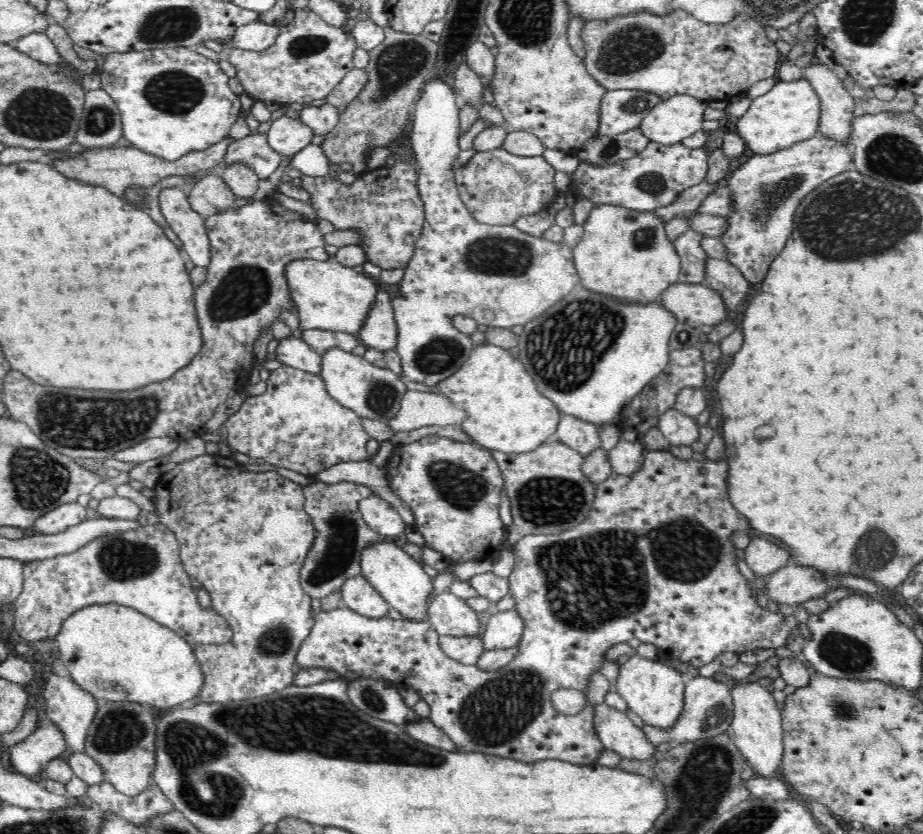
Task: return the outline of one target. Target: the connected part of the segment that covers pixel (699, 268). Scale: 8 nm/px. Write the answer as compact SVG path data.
M686 231L676 238L674 251L682 259L682 266L678 276L679 282L688 284L702 284L704 282L704 264L709 256L702 250L702 238L705 234L696 231Z

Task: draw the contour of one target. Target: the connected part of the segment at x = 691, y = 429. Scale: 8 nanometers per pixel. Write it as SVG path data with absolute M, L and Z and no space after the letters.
M674 407L659 417L656 428L674 446L690 446L700 438L702 420L684 415Z

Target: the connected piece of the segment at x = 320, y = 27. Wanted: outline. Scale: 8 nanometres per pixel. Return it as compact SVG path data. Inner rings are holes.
M292 8L274 24L280 32L276 42L262 50L227 48L227 58L236 69L237 77L255 100L270 100L280 104L310 104L326 99L330 91L352 68L356 39L344 29L328 24L311 9Z

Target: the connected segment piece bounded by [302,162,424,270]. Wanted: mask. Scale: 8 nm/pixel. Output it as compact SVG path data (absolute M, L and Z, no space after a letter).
M396 162L388 168L364 170L354 186L346 186L334 178L302 178L306 194L312 194L312 208L317 216L324 218L341 231L358 231L369 262L383 270L404 269L414 254L414 242L421 235L424 220L422 199L414 190L414 179L410 179L410 163Z

